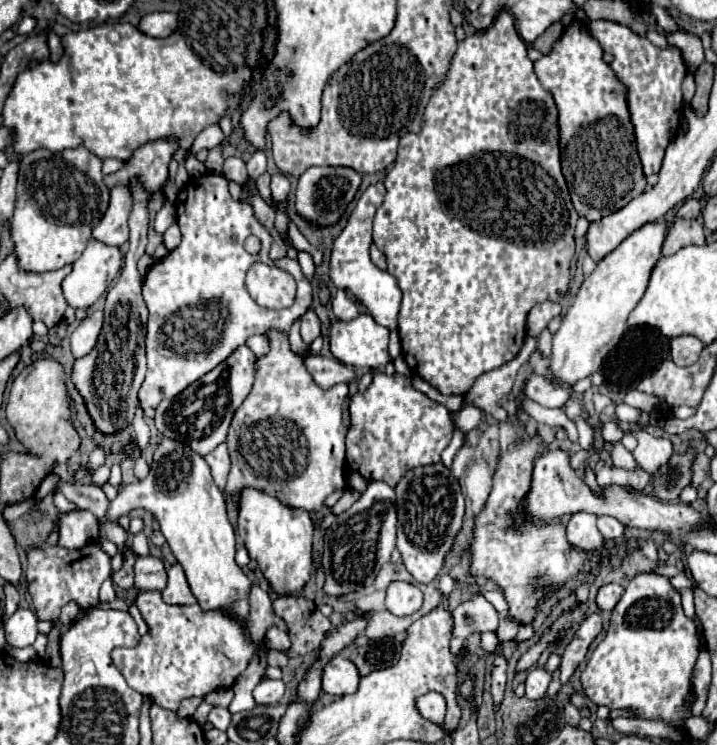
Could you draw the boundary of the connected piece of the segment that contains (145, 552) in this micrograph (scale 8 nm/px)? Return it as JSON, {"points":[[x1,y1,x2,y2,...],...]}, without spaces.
{"points":[[138,533,132,537,132,551,140,557,148,557,150,555,150,549,148,549,148,539,144,533]]}

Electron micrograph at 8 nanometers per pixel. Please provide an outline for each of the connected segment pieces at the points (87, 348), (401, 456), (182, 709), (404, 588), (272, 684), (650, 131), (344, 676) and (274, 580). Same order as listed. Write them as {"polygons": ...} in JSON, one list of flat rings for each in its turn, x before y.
{"polygons":[[[92,311,88,313,88,317,80,323,80,327,72,333,70,337,70,347,72,347,72,355,76,359,88,355,96,341,98,341,98,335,100,335,100,329,102,329,102,317,104,313,102,311]],[[376,371,372,385,364,393,356,393,352,397,350,417,352,417,352,425,346,437,348,467,354,471,360,471,360,475,370,481,386,481,390,487,394,487,408,469,438,463,440,453,446,449,446,445,452,439,452,421,448,411,440,403,428,399,424,393,416,391,410,379,398,373,388,377,386,373]],[[190,697,190,699,184,699,184,701,180,703,180,707,176,709,176,717,178,717,178,719,188,719,188,717,192,717,194,711,196,711,196,707,198,707,202,701,204,701,202,697]],[[392,581,386,591,386,609,394,615,412,615,422,607,422,591,404,581]],[[262,679,262,681,254,687,252,695,254,695,254,699,256,699,258,705,272,705,272,703,278,703,278,701,282,699,284,691,286,691,286,685,284,685,282,681]],[[590,21,590,33,600,41,602,49,614,55,612,69,628,89,628,107,636,129,638,153,644,165,644,173,652,175,660,171,664,151,668,143,678,135,682,121,682,79,686,65,678,47,660,49,646,37,636,35,628,27,612,21]],[[336,655,322,669,322,691,330,695,348,695,358,689,358,669,352,661]],[[244,489,240,495,238,533,244,539,248,555,258,561,260,571,276,595,296,595,312,575,312,533,314,521,304,509,290,509,276,497,258,489]]]}

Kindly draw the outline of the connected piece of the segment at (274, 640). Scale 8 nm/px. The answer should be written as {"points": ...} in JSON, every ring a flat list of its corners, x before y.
{"points":[[270,627,268,635,266,635,266,647,276,649,276,651,286,651,286,649,290,649,290,639,278,627]]}

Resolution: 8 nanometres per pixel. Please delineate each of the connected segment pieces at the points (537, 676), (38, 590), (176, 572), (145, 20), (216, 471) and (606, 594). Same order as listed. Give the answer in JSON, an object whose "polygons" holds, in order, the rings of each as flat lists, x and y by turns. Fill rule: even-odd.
{"polygons":[[[532,669,526,677,526,699,530,701,536,701,536,699,542,699,546,695,546,689,552,681,552,675,544,669]],[[52,531,42,549,32,549,28,553,28,567,26,567,28,593,32,595,38,621,56,623,62,605,68,601,76,601,81,609,96,606,99,603,100,587,111,574,111,558,96,543,70,551,56,545,56,531],[72,557,80,559,72,561]],[[178,563,172,565,168,571,168,585,162,591,162,601,166,601,168,605,192,605,192,603,196,603,196,597,192,595,190,587,186,583,186,575]],[[148,13,142,17,138,29,150,37,168,37,178,27,176,13]],[[226,443,218,445,218,447,216,447,212,453,208,453,204,459,206,459,206,463,210,465,212,479,214,479,214,483,218,485,218,489,224,489,226,477,228,477,228,471,230,471,230,457,228,457]],[[608,583,604,587,598,589,598,595,596,595,596,605,600,611,612,611,614,605,618,603,618,599,622,597,624,589,616,583]]]}

